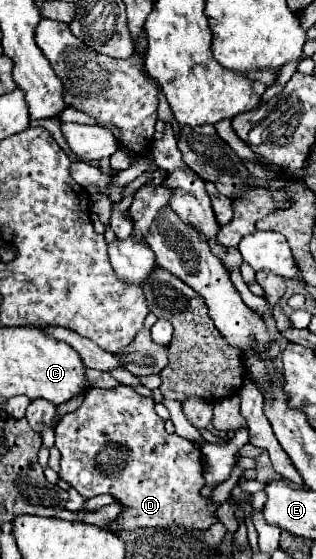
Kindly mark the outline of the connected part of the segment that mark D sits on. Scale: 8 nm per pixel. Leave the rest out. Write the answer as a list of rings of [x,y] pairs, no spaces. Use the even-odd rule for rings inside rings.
[[[116,386],[110,390],[90,388],[80,408],[64,414],[56,424],[56,448],[62,454],[60,478],[68,480],[86,498],[114,494],[126,506],[126,512],[118,516],[120,528],[124,530],[142,526],[166,528],[170,524],[206,530],[216,522],[214,512],[218,506],[210,504],[210,500],[200,494],[204,486],[200,448],[182,436],[168,434],[164,430],[164,420],[154,410],[154,404],[156,402],[152,398],[136,394],[130,386]]]

